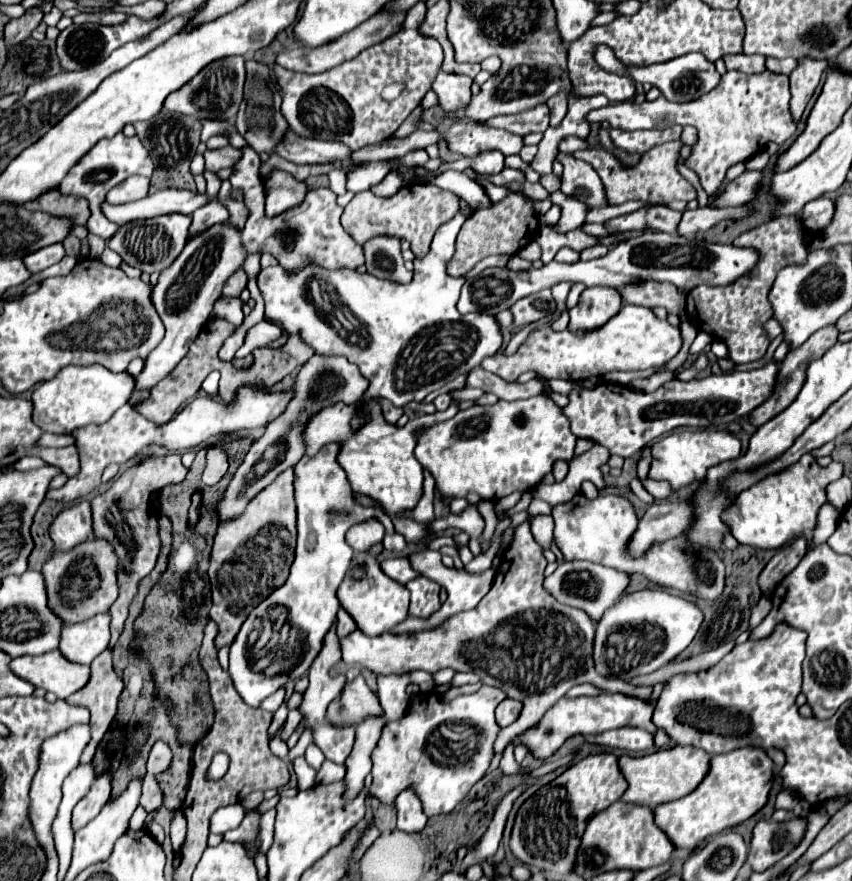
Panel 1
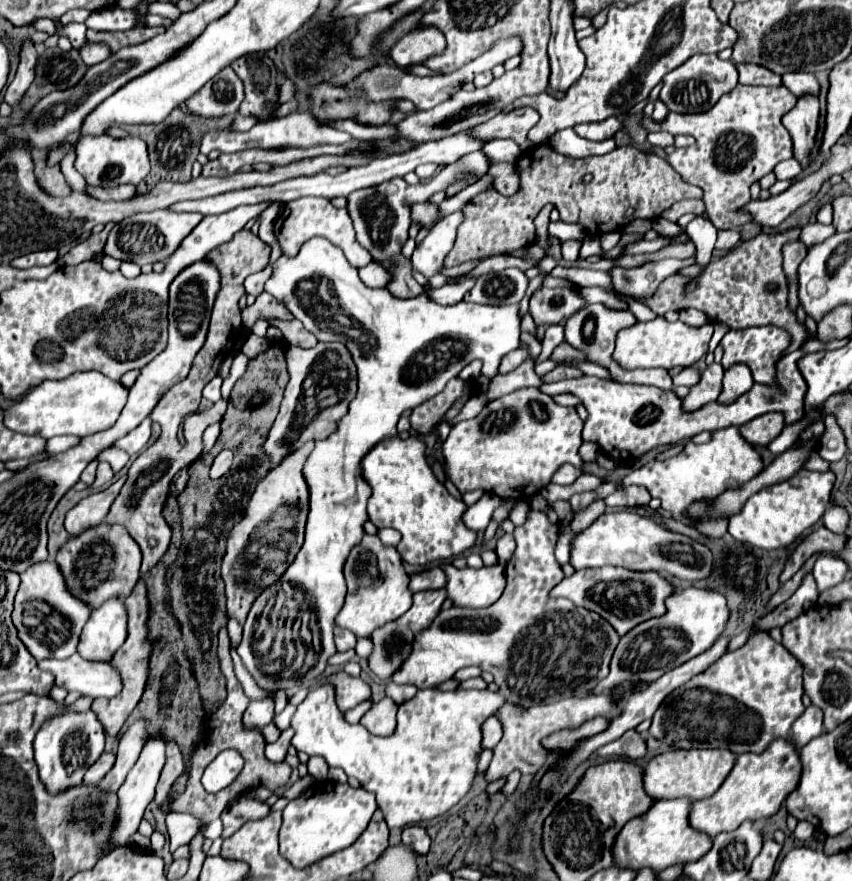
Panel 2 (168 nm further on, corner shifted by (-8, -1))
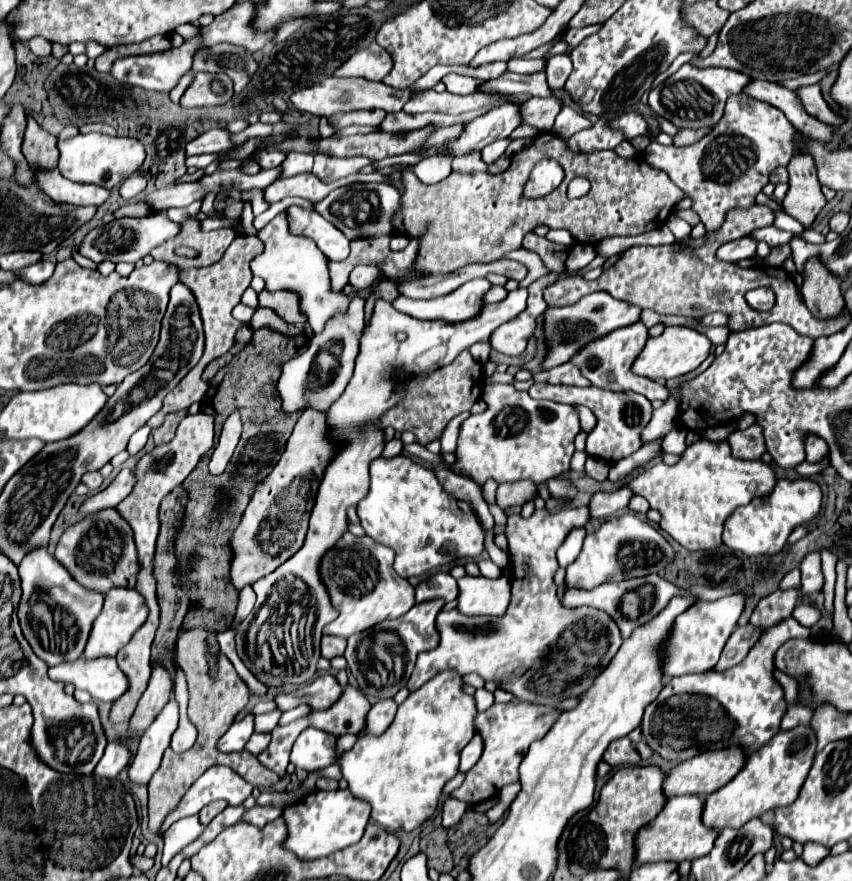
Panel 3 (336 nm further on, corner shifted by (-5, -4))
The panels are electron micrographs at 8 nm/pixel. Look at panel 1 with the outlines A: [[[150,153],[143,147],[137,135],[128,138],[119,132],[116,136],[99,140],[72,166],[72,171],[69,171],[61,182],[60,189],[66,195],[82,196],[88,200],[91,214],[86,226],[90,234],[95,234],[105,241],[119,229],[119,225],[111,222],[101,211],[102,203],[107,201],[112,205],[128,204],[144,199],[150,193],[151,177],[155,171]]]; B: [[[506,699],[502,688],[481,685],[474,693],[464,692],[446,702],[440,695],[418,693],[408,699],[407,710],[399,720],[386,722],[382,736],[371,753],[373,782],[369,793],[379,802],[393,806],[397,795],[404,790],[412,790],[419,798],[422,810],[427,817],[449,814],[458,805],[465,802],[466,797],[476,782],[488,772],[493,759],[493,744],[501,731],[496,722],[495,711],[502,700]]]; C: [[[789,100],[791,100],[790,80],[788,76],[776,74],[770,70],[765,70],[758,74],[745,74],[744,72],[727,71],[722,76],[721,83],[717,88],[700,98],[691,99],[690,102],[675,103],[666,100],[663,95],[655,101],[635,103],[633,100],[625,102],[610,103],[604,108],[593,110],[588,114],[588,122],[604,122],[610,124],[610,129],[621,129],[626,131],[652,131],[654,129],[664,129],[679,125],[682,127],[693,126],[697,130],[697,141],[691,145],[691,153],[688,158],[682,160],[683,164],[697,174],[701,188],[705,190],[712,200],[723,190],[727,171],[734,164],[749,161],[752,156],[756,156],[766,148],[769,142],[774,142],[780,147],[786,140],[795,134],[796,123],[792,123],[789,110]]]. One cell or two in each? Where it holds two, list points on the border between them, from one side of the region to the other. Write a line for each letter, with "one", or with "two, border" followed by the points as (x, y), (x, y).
A: two, border (150, 178), (144, 175), (129, 175), (106, 194), (106, 200)
B: one
C: one

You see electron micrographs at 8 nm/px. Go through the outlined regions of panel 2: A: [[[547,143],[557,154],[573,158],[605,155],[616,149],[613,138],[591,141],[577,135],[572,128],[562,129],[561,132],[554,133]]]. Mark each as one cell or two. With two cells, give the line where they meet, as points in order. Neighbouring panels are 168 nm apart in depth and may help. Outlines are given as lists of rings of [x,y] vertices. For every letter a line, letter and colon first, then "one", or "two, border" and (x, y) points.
A: one

